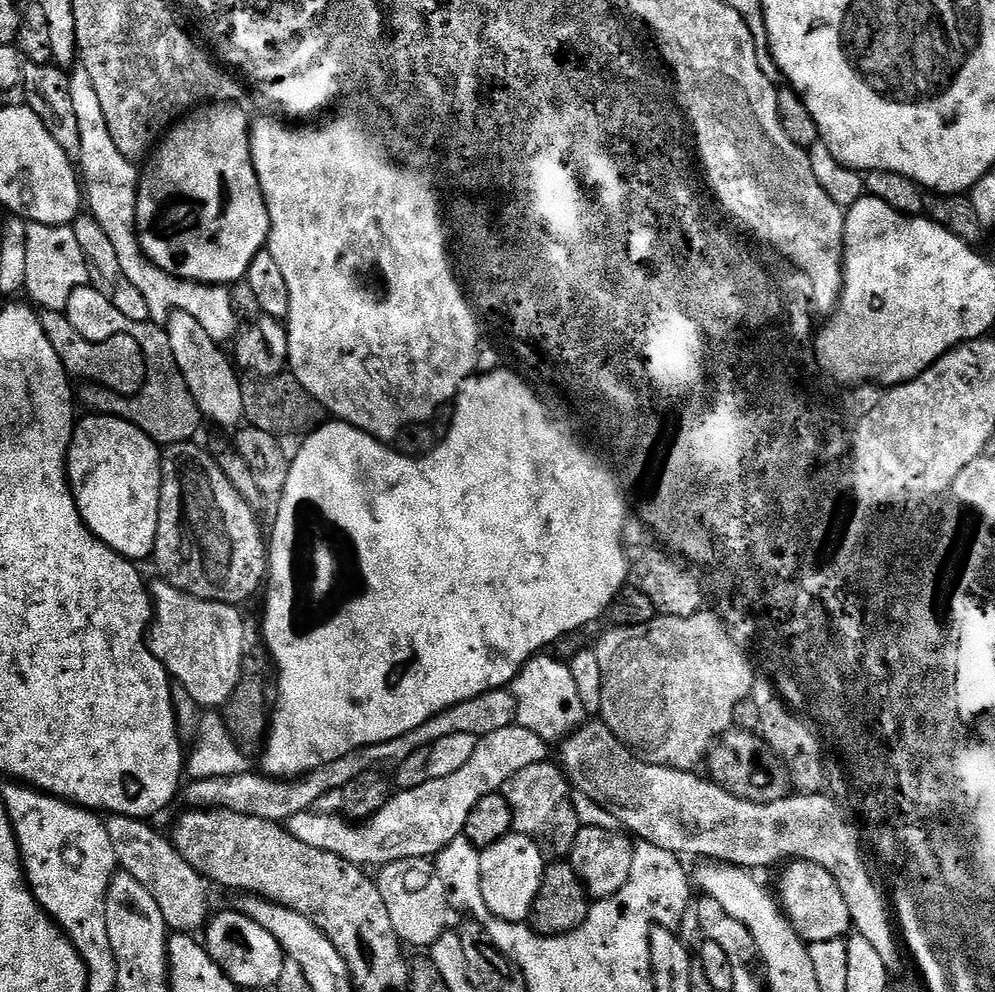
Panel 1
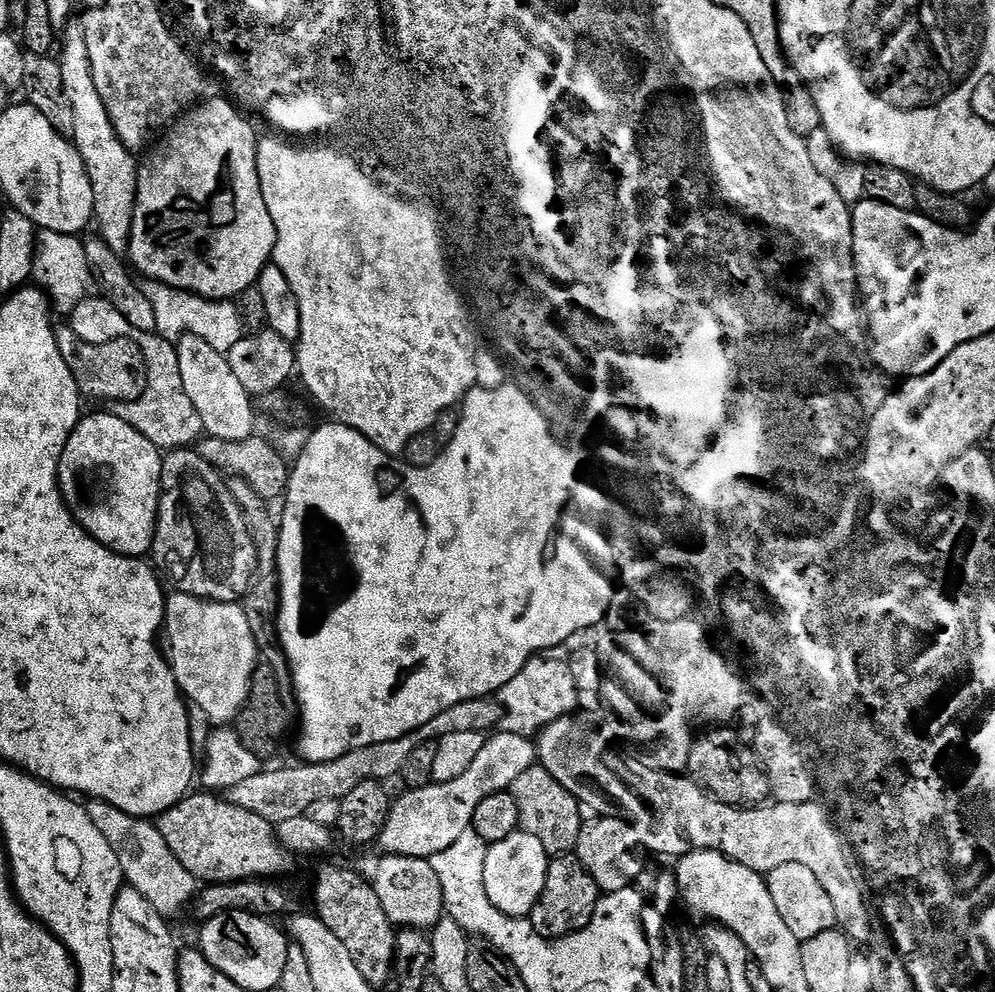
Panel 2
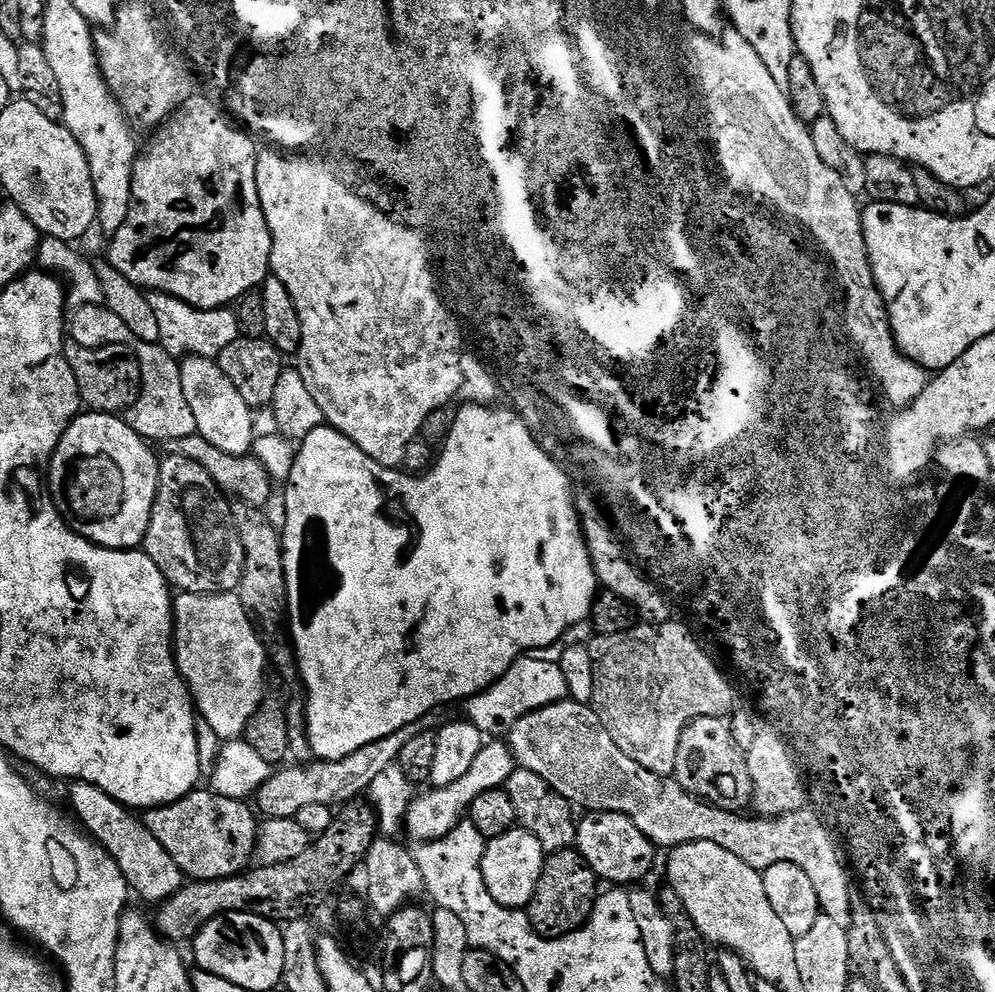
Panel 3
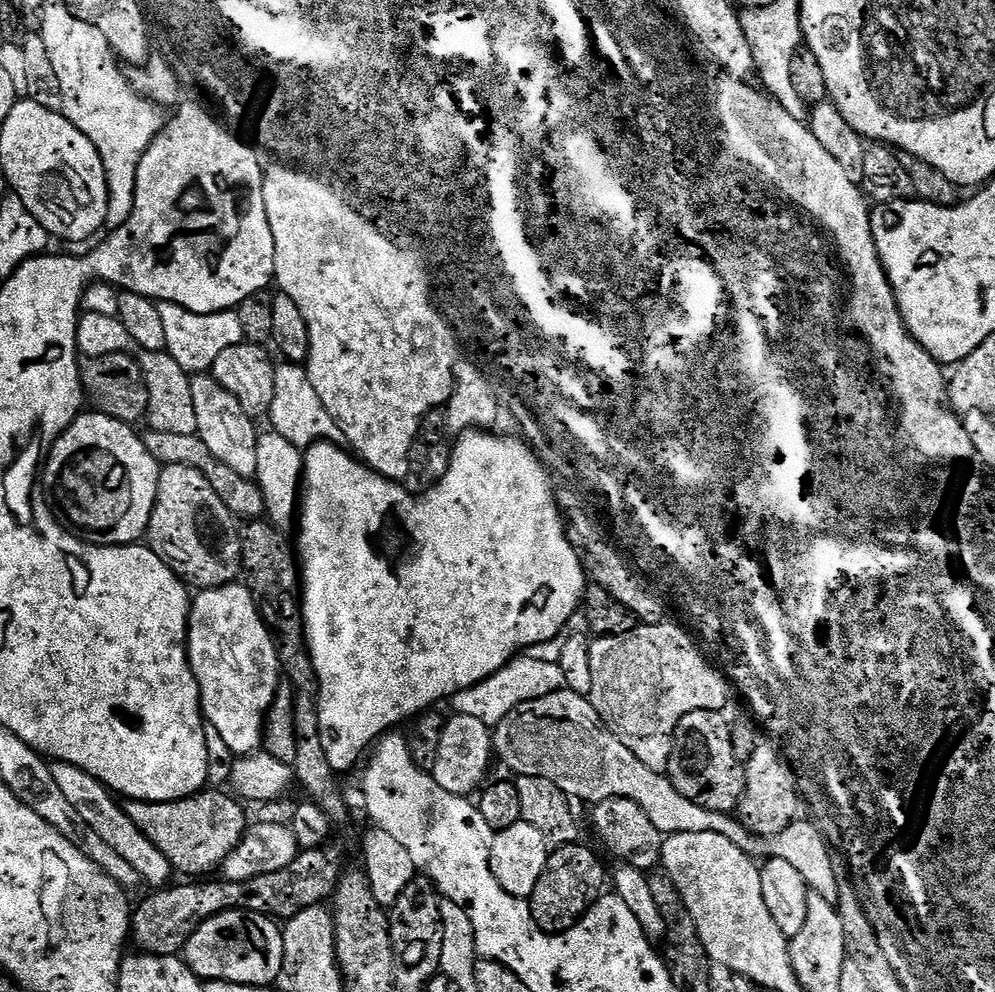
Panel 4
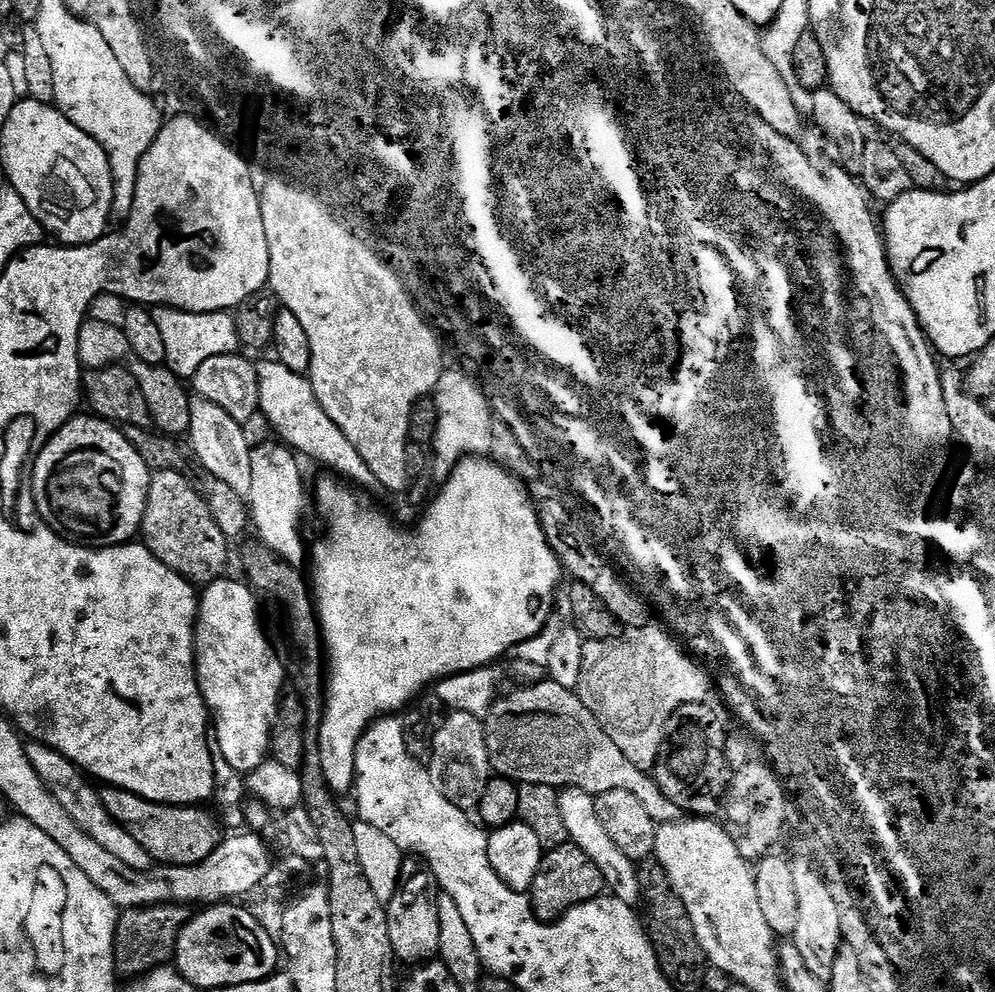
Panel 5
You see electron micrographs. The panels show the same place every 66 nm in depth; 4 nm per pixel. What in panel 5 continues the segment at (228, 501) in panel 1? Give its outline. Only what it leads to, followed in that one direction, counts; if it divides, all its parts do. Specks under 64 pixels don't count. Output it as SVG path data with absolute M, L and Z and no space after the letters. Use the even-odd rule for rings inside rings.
M166 470L153 475L146 498L142 543L170 570L191 580L193 585L207 586L227 573L224 571L228 568L229 538L222 534L222 526L214 522L210 506L185 473Z

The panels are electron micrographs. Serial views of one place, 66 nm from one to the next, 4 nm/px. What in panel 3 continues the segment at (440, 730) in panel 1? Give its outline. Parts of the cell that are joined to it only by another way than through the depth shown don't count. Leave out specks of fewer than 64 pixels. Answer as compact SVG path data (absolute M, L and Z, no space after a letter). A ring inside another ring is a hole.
M436 714L423 716L418 722L406 726L378 742L370 742L370 746L362 746L362 750L354 750L354 754L341 760L304 762L299 766L292 766L296 768L284 766L273 771L272 777L261 786L258 793L259 815L270 820L274 818L294 820L299 811L307 805L322 803L343 806L351 800L363 797L371 789L374 778L378 778L382 774L382 770L393 767L399 761L402 746L406 746L406 742L410 742L410 738L418 738L418 734L431 732L441 727L442 720L439 720L438 717L439 715Z

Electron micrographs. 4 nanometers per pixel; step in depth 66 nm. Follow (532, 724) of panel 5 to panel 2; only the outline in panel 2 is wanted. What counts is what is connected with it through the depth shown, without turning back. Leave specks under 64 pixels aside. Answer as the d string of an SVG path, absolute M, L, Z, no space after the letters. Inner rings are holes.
M573 714L571 716L563 716L554 722L544 725L539 729L538 735L535 737L534 745L536 748L536 759L539 767L546 769L550 774L554 774L554 778L558 778L558 782L562 782L562 786L566 786L566 790L570 790L570 794L574 794L574 798L579 800L585 809L593 808L592 812L597 817L616 817L625 820L636 832L643 846L649 853L657 852L660 856L672 856L671 858L679 858L685 856L686 853L693 850L710 850L711 852L721 852L726 858L730 858L734 862L738 862L742 866L746 866L750 870L767 874L773 872L778 866L786 866L786 862L798 862L798 866L806 866L814 874L814 878L818 878L818 882L822 882L822 890L826 890L826 894L830 894L830 902L834 902L834 910L836 911L837 925L842 929L845 936L853 941L868 940L872 936L872 912L868 909L868 904L864 901L864 896L860 891L866 888L866 884L862 881L862 874L858 870L853 869L852 864L848 864L848 856L846 848L841 847L839 841L831 833L831 829L826 827L827 820L823 819L823 813L819 808L809 807L802 804L778 804L769 803L767 806L757 806L755 808L736 808L733 804L722 802L719 798L710 792L705 792L695 780L684 774L673 774L671 772L660 772L658 769L648 769L642 762L636 760L631 755L623 756L614 745L608 741L608 736L595 724L595 719L589 718L584 714Z

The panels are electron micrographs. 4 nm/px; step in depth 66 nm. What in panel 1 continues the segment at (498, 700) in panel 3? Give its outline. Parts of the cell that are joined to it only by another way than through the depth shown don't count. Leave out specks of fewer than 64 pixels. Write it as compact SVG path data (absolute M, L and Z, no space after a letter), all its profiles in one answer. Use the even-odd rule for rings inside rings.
M537 654L525 664L516 675L510 690L516 699L516 723L522 728L529 728L543 740L560 742L566 734L571 734L585 723L586 713L582 698L578 694L578 685L574 683L574 674L567 663L564 664L552 654Z

